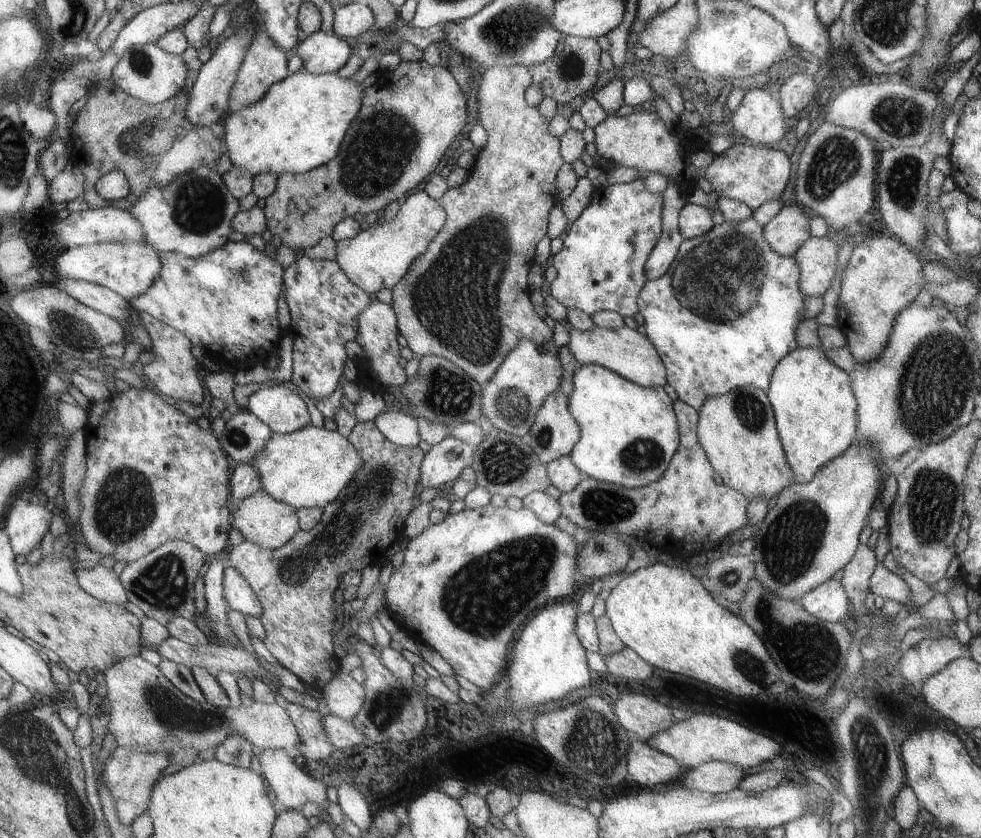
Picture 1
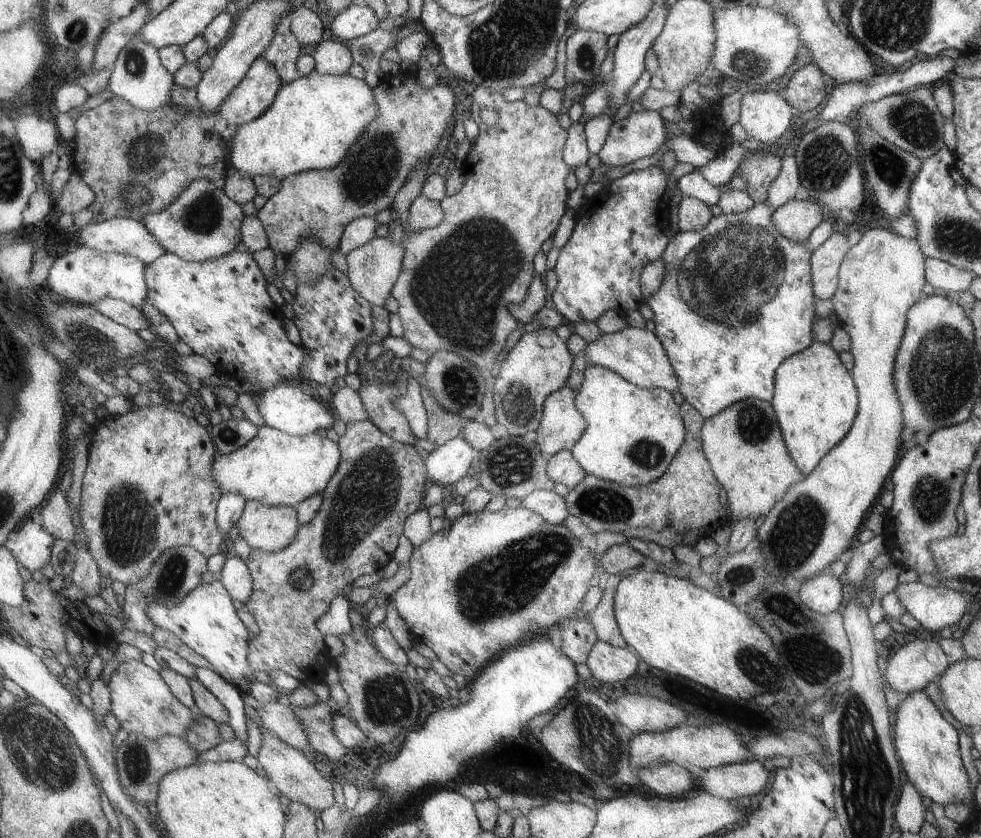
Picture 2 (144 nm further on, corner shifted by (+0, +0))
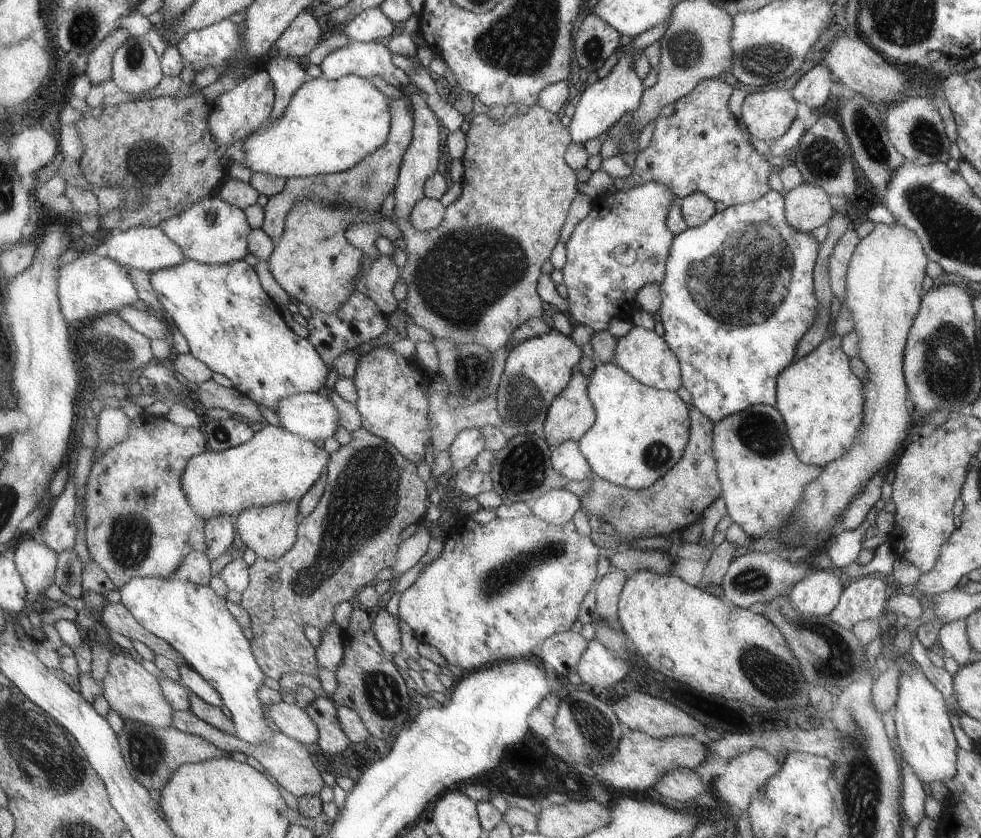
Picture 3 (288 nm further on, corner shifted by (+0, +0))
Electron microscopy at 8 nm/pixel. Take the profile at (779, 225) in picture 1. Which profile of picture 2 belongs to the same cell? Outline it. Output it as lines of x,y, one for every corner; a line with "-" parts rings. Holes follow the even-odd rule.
795,196
775,210
773,222
787,240
803,244
809,232
821,222
821,204
805,196

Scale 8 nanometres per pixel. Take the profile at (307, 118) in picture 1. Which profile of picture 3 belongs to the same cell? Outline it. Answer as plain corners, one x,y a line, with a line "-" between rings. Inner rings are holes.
325,76
309,82
295,94
287,114
279,118
275,124
265,122
265,126
255,132
245,142
245,160
243,166
247,166
253,174
273,174
279,178
311,178
311,176
323,176
323,174
341,174
349,172
361,162
365,162
371,154
381,150
393,130
393,100
385,96
381,90
369,82
369,78
363,76
345,76
341,80
327,80

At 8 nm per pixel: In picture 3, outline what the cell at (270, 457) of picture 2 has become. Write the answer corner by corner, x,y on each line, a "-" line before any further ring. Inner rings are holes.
265,424
261,428
261,432
257,432
253,436
253,440
249,440
243,446
231,448
227,452
213,452
207,450
201,456
195,456
189,464
187,470
183,474
183,490
193,506
193,510
197,510
197,514
201,518
205,518
207,522
213,518
233,518
237,520
243,512
251,510
253,506
265,508
271,504
281,504
281,502
301,502
301,498
315,486
315,482
319,482
321,474
325,470
329,470
329,462
331,462
331,454
327,454
323,448
317,446
317,442
311,442
299,434
293,434
291,430
283,428
283,426
269,426

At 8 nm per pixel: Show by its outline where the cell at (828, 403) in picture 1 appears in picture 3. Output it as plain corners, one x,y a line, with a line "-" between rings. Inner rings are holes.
843,338
823,340
809,356
791,362
777,378
775,408
785,420
791,444
807,466
827,466
839,460
863,426
865,384
851,370
851,358
841,348

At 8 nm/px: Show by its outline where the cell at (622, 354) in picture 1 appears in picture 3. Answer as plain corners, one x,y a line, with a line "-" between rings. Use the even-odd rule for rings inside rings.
631,326
631,330
617,340
615,346
615,366
621,366
623,370
627,370
635,380
639,380
641,384
649,386
649,388
659,388
659,390
677,390
683,386
683,378
681,378
681,364
679,358
675,356
675,352
667,346
665,338
661,336
659,330
645,330
639,326

